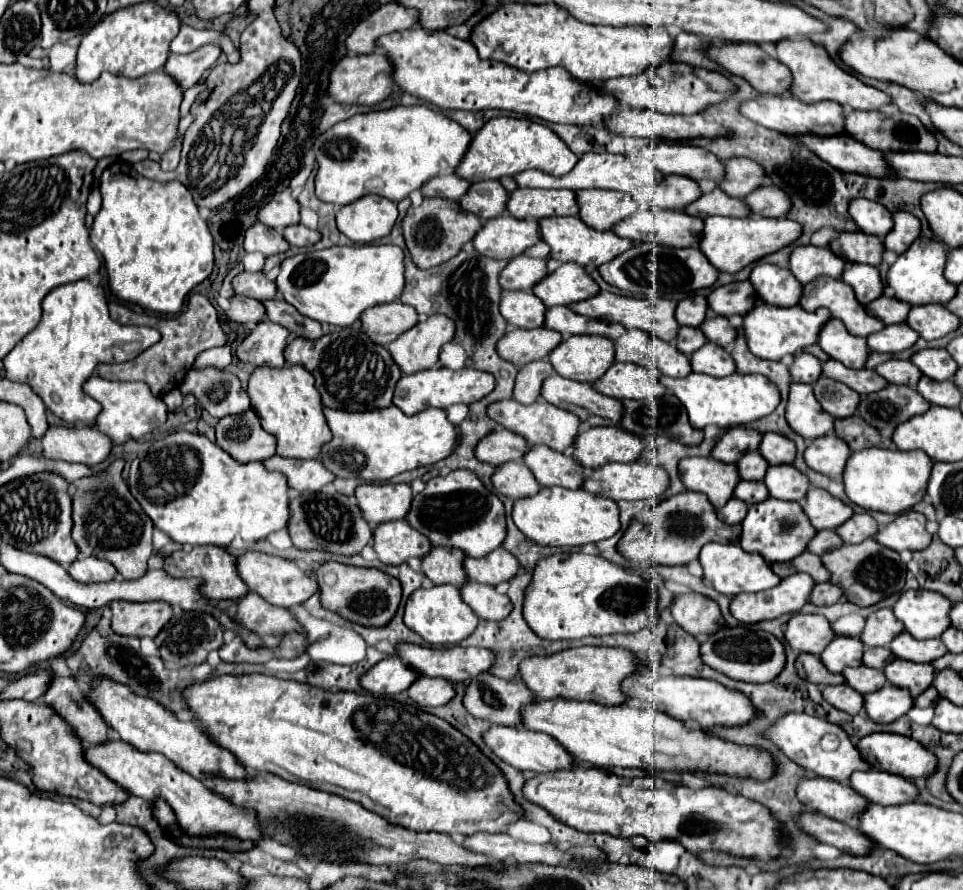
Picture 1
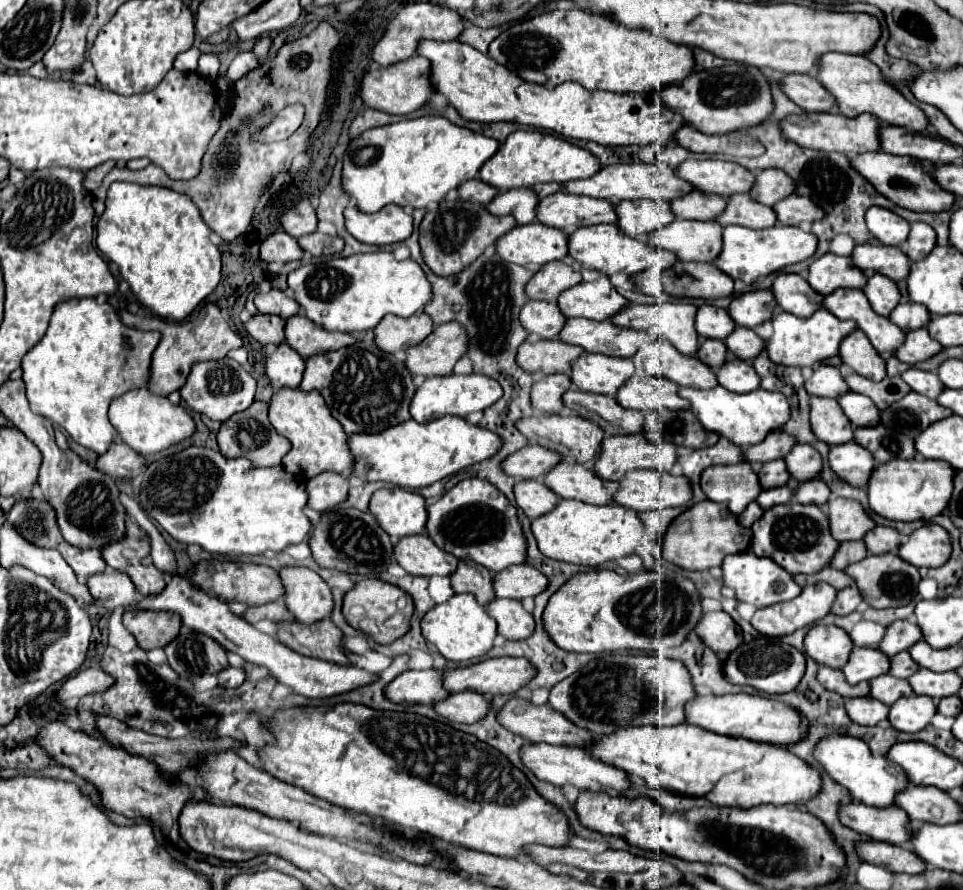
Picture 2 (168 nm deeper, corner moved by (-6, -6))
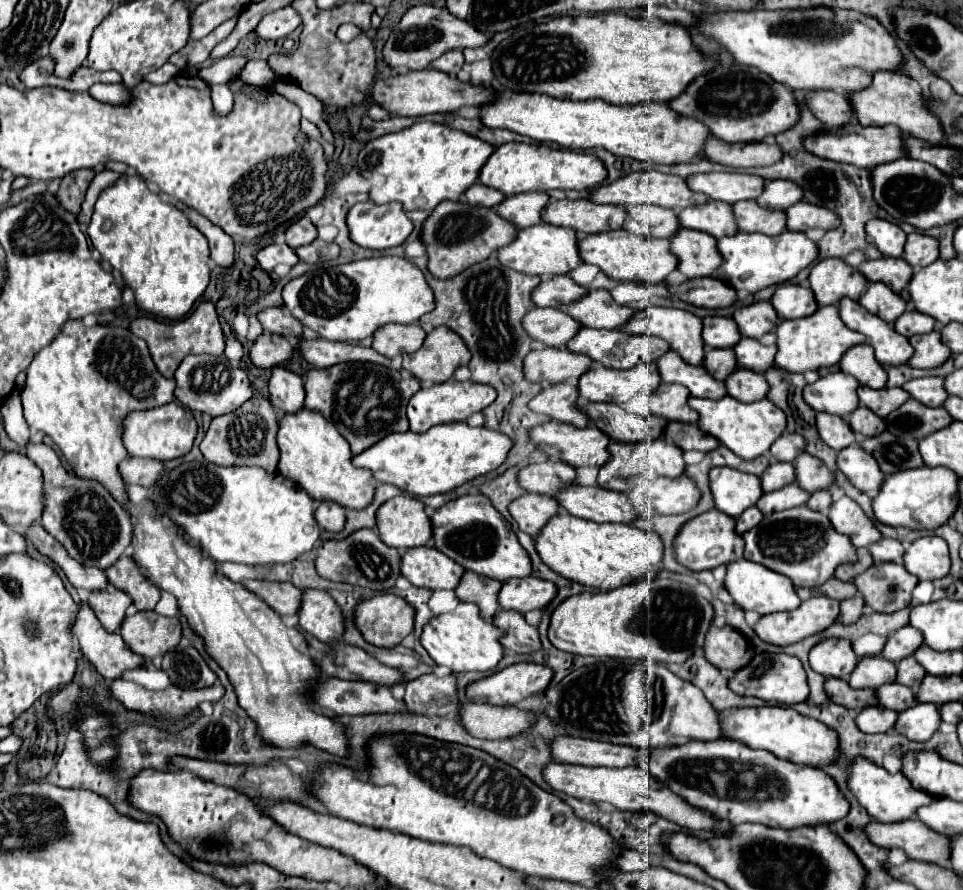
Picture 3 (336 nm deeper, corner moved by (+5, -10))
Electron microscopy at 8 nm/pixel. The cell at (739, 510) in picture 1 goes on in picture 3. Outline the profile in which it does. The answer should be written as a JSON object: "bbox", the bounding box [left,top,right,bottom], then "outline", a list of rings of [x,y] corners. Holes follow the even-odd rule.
{"bbox":[737,506,763,534],"outline":[[[755,506],[747,508],[747,510],[737,518],[737,534],[745,534],[747,530],[755,528],[761,520],[763,520],[763,512],[759,512],[759,508],[755,508]]]}

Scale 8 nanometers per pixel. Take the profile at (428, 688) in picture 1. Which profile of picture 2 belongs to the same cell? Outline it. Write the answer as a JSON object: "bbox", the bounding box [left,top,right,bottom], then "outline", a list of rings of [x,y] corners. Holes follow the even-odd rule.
{"bbox":[434,690,488,724],"outline":[[[466,690],[450,694],[450,700],[442,700],[442,704],[434,702],[434,710],[450,722],[474,724],[488,712],[488,702],[480,694]]]}

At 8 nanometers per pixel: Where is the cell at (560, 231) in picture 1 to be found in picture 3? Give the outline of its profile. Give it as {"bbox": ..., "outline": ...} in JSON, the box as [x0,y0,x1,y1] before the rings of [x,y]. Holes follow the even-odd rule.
{"bbox":[579,230,679,284],"outline":[[[625,230],[599,232],[583,238],[579,242],[581,260],[587,264],[599,266],[609,278],[621,282],[643,282],[643,284],[659,284],[663,282],[679,264],[677,256],[669,250],[669,240],[659,240],[653,236],[639,238]]]}

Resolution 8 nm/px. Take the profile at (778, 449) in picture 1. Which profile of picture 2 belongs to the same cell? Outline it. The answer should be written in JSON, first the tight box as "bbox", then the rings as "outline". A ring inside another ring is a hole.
{"bbox":[784,444,822,480],"outline":[[[794,444],[792,452],[784,458],[788,472],[794,480],[812,480],[822,470],[822,458],[820,454],[808,446],[808,444]]]}

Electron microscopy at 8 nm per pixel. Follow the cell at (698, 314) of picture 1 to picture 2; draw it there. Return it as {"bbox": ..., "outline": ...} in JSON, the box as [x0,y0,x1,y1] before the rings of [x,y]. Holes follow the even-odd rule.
{"bbox":[694,304,734,340],"outline":[[[702,304],[694,318],[696,332],[702,338],[718,338],[724,340],[734,330],[734,320],[730,320],[728,312],[724,308],[716,308],[710,304]]]}

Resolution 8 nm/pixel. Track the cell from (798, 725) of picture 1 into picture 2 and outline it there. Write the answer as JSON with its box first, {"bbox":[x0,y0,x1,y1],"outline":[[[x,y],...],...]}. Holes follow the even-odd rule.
{"bbox":[812,734,910,806],"outline":[[[828,734],[828,736],[820,738],[820,742],[814,746],[812,756],[834,782],[848,788],[848,792],[852,794],[854,800],[870,804],[870,806],[892,804],[894,794],[900,790],[906,790],[906,786],[910,784],[904,770],[898,768],[898,764],[894,764],[886,756],[872,756],[870,748],[854,736]]]}

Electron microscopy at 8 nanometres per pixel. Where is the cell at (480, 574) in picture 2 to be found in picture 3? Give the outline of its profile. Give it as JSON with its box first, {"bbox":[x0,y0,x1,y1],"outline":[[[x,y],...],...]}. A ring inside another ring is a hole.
{"bbox":[455,572,503,620],"outline":[[[465,572],[455,594],[461,602],[473,602],[481,608],[481,616],[485,620],[493,620],[493,616],[499,612],[499,602],[497,594],[503,584],[493,578],[479,576],[475,572]]]}

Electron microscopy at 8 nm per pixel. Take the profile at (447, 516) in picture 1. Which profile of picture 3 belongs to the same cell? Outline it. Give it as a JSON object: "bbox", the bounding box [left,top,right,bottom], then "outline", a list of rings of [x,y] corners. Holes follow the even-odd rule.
{"bbox":[431,494,531,582],"outline":[[[467,494],[451,500],[431,516],[431,522],[435,528],[435,548],[461,564],[465,570],[495,578],[499,582],[507,582],[511,578],[527,578],[531,574],[529,554],[519,544],[511,524],[493,508],[487,496]]]}

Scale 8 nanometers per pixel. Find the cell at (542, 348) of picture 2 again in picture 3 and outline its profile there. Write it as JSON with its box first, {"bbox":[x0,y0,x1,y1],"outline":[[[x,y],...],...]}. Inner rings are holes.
{"bbox":[525,348,591,384],"outline":[[[545,348],[533,350],[525,358],[525,376],[531,382],[557,384],[569,378],[579,378],[591,368],[587,356],[573,354],[567,348]]]}

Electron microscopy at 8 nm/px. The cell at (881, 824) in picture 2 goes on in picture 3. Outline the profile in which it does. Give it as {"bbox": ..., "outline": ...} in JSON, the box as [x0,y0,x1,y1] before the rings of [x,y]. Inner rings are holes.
{"bbox":[867,818,947,866],"outline":[[[917,818],[895,824],[871,822],[867,834],[877,846],[903,848],[911,860],[947,866],[947,836],[931,832]]]}

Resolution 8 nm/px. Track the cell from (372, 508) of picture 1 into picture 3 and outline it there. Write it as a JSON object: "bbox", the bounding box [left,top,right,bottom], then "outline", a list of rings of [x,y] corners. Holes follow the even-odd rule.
{"bbox":[377,496,433,552],"outline":[[[397,496],[385,502],[377,510],[377,532],[387,546],[397,548],[399,552],[425,546],[433,536],[425,504],[413,496]]]}

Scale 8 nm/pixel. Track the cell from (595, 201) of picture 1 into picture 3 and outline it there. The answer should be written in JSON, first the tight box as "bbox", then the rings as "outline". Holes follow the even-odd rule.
{"bbox":[625,206,681,238],"outline":[[[625,206],[627,222],[625,230],[637,236],[653,236],[653,238],[673,238],[681,228],[679,218],[673,210],[659,206]]]}

